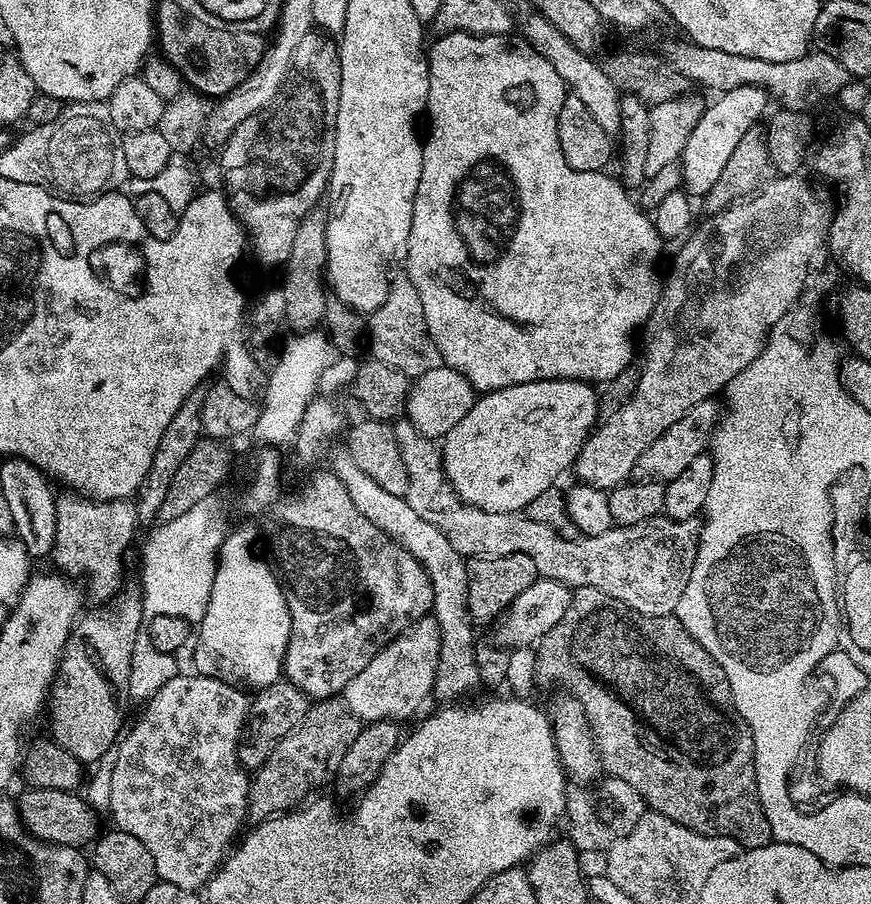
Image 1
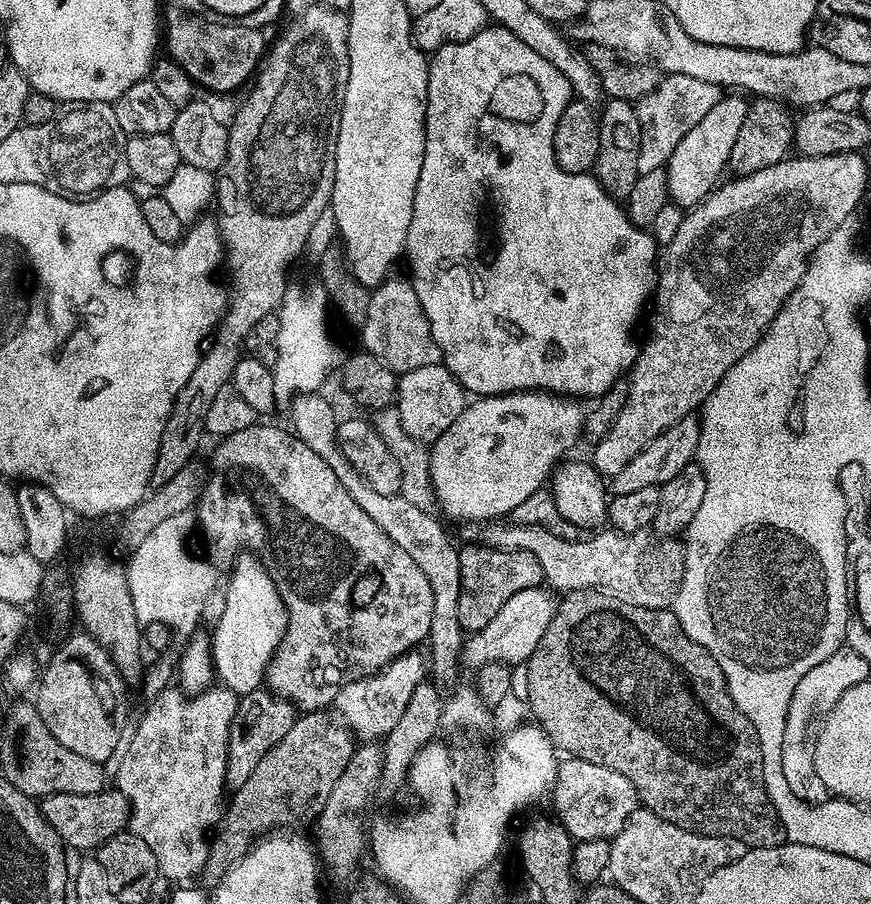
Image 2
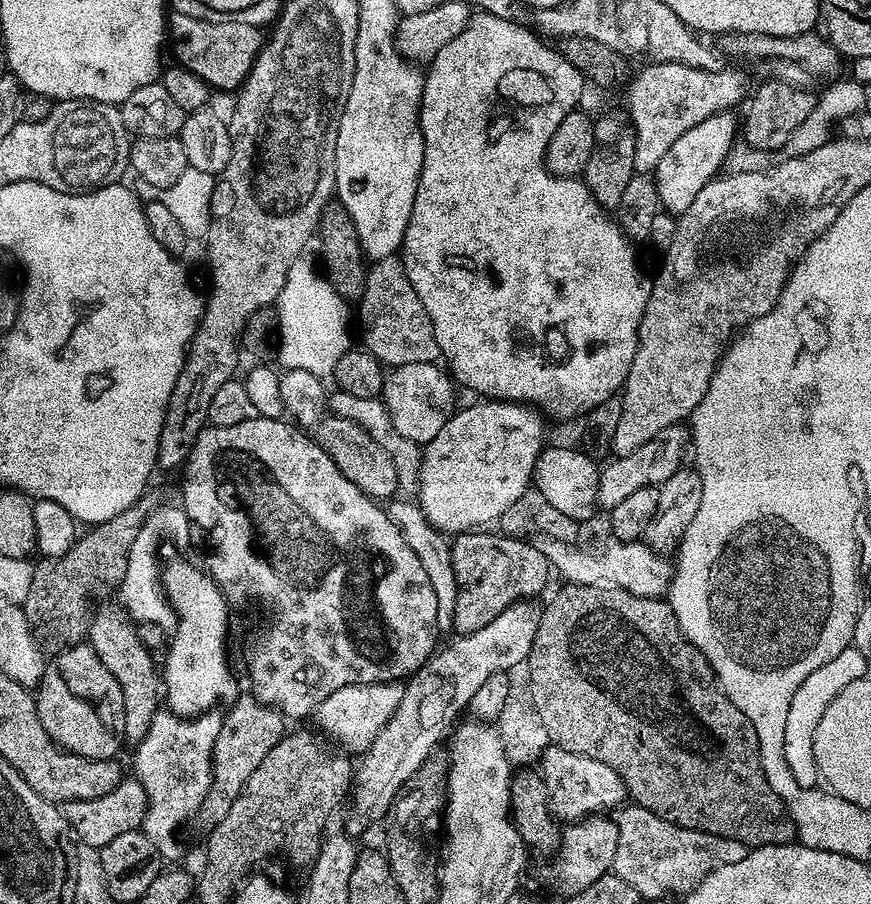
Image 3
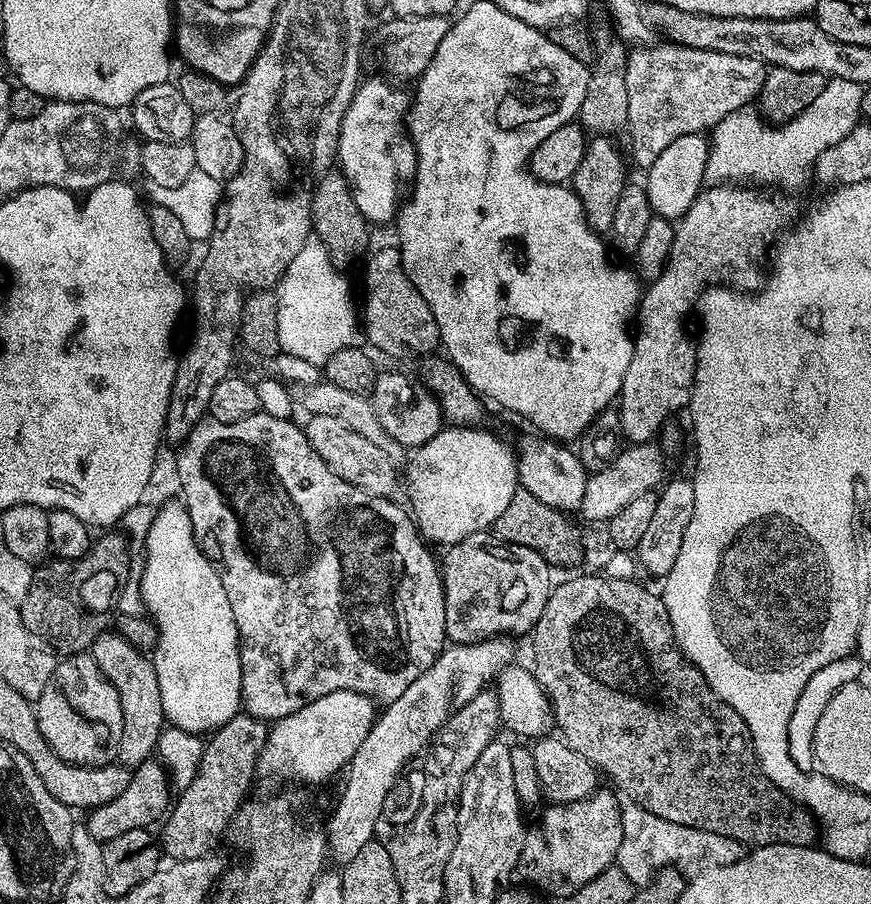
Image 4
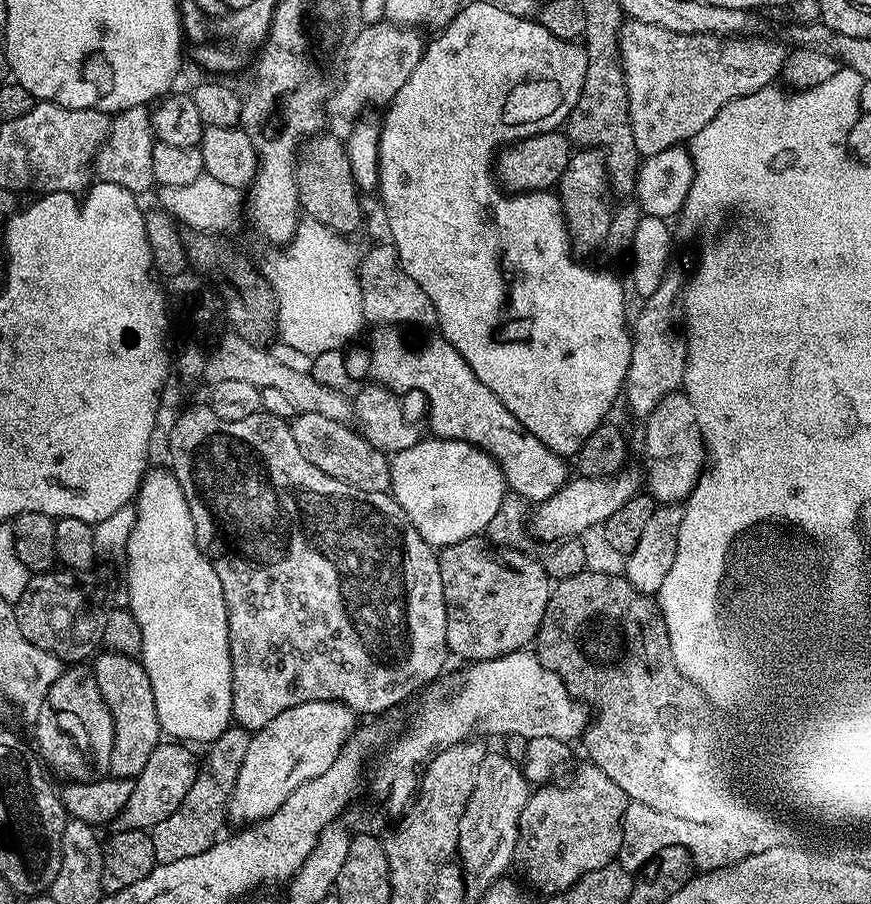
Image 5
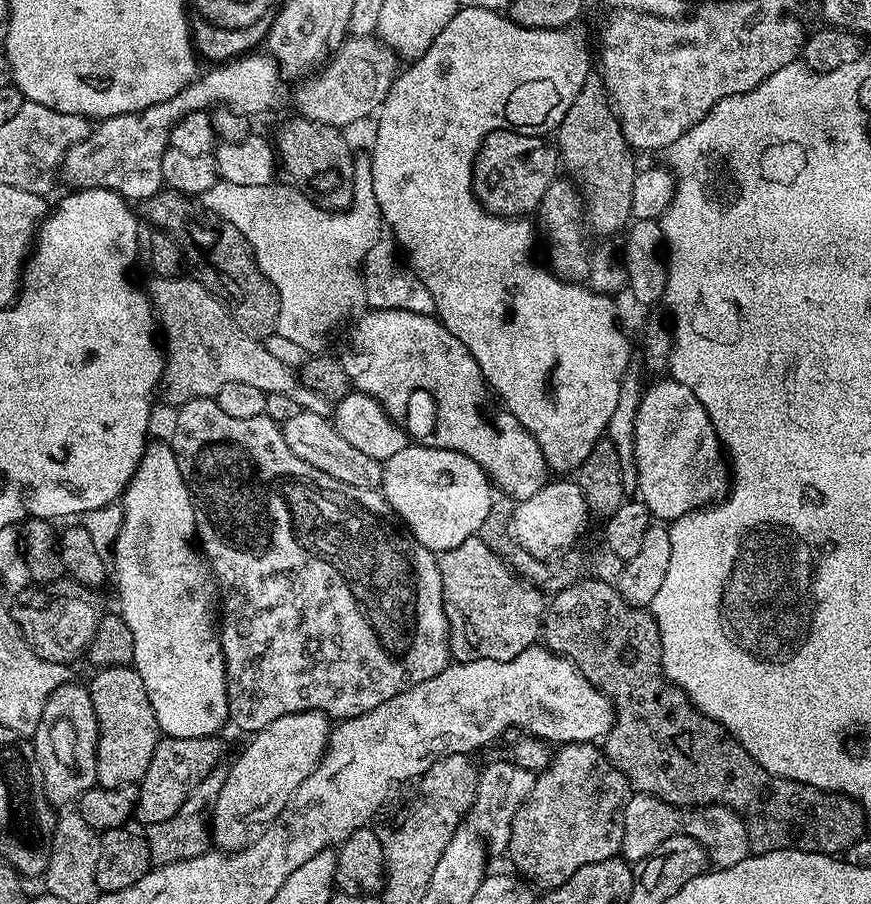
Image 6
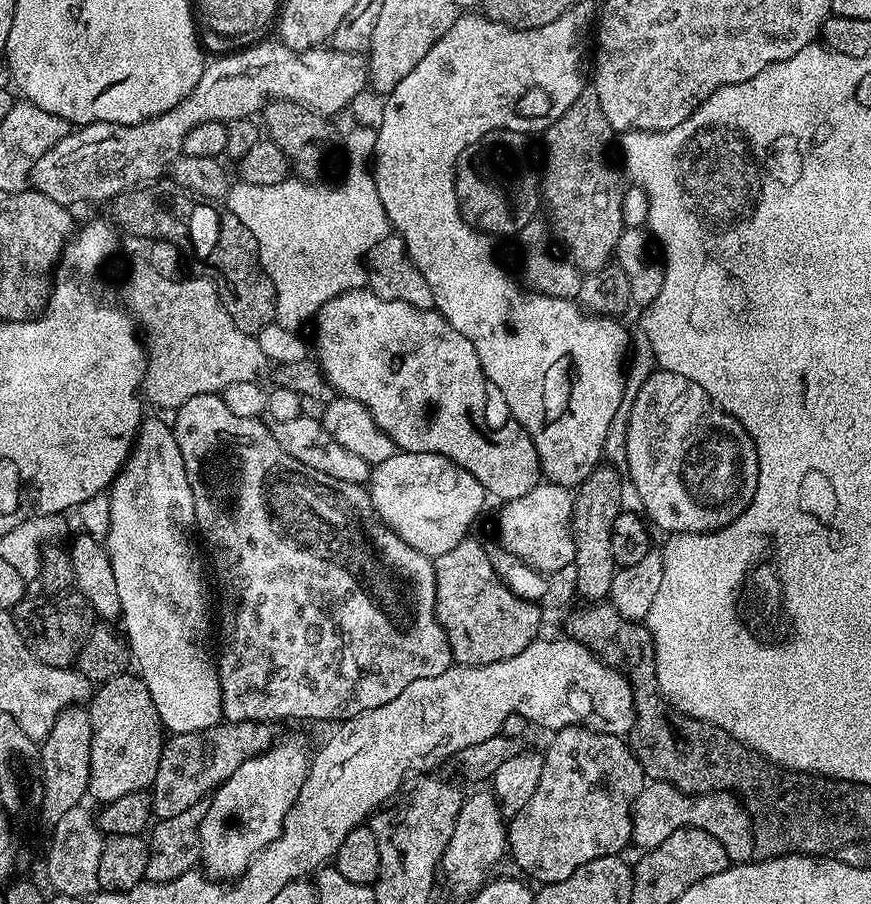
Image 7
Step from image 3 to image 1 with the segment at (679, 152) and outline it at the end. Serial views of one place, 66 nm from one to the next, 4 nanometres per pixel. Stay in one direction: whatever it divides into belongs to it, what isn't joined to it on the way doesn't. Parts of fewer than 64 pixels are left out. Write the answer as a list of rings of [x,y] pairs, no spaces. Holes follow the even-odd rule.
[[[742,86],[721,93],[713,100],[715,100],[713,103],[711,101],[705,107],[702,118],[691,131],[690,138],[687,139],[686,146],[683,148],[680,165],[685,191],[670,194],[663,202],[658,202],[658,206],[654,209],[654,223],[661,241],[680,242],[689,235],[693,224],[692,204],[688,201],[687,190],[696,198],[702,198],[709,192],[710,187],[718,182],[727,159],[734,154],[734,149],[738,146],[739,139],[760,122],[758,120],[761,115],[761,118],[765,115],[768,95],[760,87]]]

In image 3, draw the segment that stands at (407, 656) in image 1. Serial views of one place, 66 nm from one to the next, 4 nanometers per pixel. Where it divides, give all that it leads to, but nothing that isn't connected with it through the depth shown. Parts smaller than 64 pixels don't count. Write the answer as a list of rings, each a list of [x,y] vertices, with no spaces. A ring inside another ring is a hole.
[[[393,682],[390,684],[351,684],[342,686],[342,690],[334,690],[326,702],[317,706],[314,713],[315,727],[329,741],[337,740],[339,747],[345,753],[362,754],[378,738],[382,726],[390,722],[394,710],[398,710],[398,702],[402,702],[404,684]]]

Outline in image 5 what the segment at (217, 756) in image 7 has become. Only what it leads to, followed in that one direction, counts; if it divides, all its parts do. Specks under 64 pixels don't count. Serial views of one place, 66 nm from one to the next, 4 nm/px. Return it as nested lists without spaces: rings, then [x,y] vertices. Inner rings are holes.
[[[161,742],[154,750],[154,754],[150,754],[146,766],[142,766],[140,773],[134,777],[134,790],[130,793],[130,799],[114,821],[117,829],[150,830],[158,826],[158,822],[170,818],[174,810],[178,810],[182,798],[186,798],[186,790],[190,790],[196,777],[198,756],[195,756],[191,750],[193,751],[184,742]]]

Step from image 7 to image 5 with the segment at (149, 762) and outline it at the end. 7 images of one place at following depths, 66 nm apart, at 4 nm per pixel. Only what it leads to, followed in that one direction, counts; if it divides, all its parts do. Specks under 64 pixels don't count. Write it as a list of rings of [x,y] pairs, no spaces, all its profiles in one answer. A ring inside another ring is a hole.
[[[104,650],[95,660],[94,675],[98,690],[114,722],[114,748],[110,750],[108,770],[113,776],[130,780],[140,773],[142,766],[146,766],[150,754],[154,754],[162,742],[158,710],[154,706],[154,690],[150,690],[150,678],[146,678],[144,665],[137,657]]]

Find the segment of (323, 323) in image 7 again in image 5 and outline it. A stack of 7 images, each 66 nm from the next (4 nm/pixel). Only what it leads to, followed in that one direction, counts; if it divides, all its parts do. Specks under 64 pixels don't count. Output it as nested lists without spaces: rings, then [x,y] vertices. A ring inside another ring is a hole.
[[[380,326],[373,332],[376,333],[372,336],[371,379],[397,394],[412,391],[424,392],[429,406],[432,407],[431,435],[433,437],[442,440],[465,440],[475,448],[481,448],[487,456],[496,459],[507,487],[526,501],[540,503],[558,494],[558,490],[562,490],[562,486],[568,483],[569,461],[554,450],[547,448],[542,442],[538,442],[538,438],[534,438],[534,434],[530,434],[530,430],[526,430],[526,426],[522,426],[522,422],[518,422],[518,418],[514,418],[514,414],[506,410],[506,406],[502,406],[499,398],[489,388],[482,386],[482,382],[478,382],[478,374],[474,374],[474,370],[462,358],[462,354],[458,354],[458,350],[454,350],[454,346],[450,346],[450,342],[443,336],[433,334],[429,340],[424,340],[419,344],[416,340],[407,340],[400,333],[403,331],[396,326]]]

